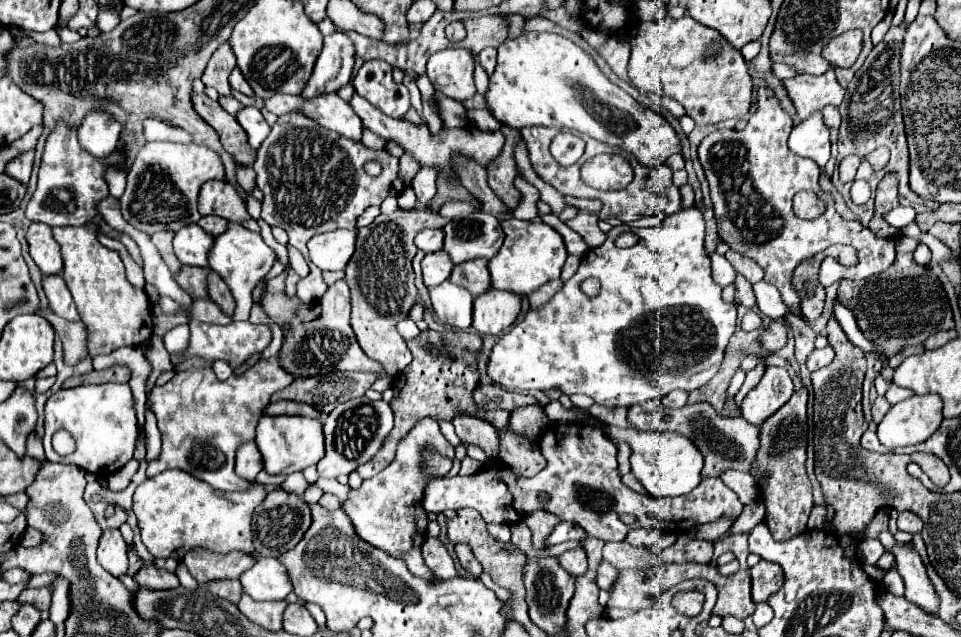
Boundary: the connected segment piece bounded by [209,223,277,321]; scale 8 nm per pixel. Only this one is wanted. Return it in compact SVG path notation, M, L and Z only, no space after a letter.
M229 223L227 231L219 237L215 237L215 245L209 251L209 267L225 279L225 283L229 285L229 289L237 301L237 307L233 313L235 321L249 319L249 311L253 305L253 289L271 271L271 267L275 265L275 259L277 259L277 253L263 243L261 235L245 229L239 223Z

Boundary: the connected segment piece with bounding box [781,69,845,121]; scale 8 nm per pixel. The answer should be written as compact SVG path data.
M831 69L823 75L795 75L791 79L783 79L781 83L801 121L809 119L817 111L821 113L829 105L839 107L845 97L845 89L837 83Z

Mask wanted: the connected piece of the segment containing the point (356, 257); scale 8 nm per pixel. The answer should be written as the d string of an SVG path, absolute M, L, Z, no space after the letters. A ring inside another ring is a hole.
M397 209L391 215L379 215L369 227L357 229L357 247L347 263L345 281L351 289L351 327L367 357L379 361L389 375L401 373L411 361L411 353L403 337L395 331L397 321L405 319L417 301L411 261L415 257L415 235L423 229L439 229L449 219L433 215L429 209Z

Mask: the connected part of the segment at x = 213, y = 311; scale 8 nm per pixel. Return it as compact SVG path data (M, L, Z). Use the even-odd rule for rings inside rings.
M197 299L193 301L191 307L191 317L203 323L215 323L215 325L227 325L233 319L225 313L221 313L221 309L217 309L217 305L213 305L213 301L209 299Z

